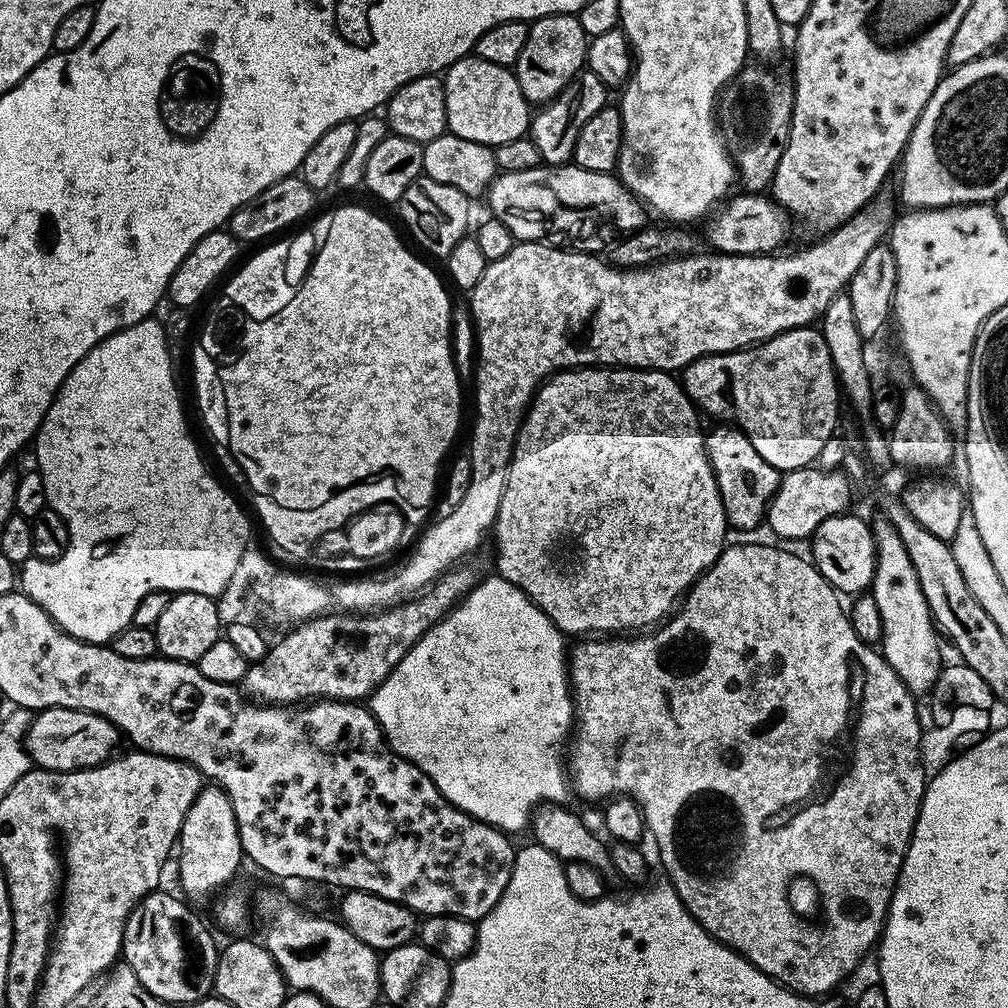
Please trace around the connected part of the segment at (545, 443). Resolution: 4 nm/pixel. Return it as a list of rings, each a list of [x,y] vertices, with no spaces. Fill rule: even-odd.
[[[623,366],[570,368],[567,372],[555,372],[554,375],[549,376],[548,379],[537,388],[536,395],[532,397],[532,402],[528,405],[528,410],[524,414],[524,420],[520,424],[520,432],[516,435],[516,445],[512,451],[512,461],[510,462],[510,470],[506,478],[506,490],[502,494],[502,502],[498,506],[498,514],[496,515],[496,522],[494,525],[494,537],[496,536],[495,571],[506,582],[510,582],[514,587],[519,588],[521,592],[525,592],[525,594],[531,598],[532,603],[537,604],[541,610],[560,627],[561,632],[567,634],[569,637],[580,636],[576,638],[588,638],[593,634],[636,634],[641,630],[648,630],[653,626],[659,625],[661,621],[677,607],[678,601],[687,593],[688,589],[695,584],[696,579],[698,579],[705,570],[712,567],[712,563],[720,557],[721,552],[723,552],[726,547],[725,536],[729,531],[728,519],[724,513],[722,498],[718,494],[716,475],[714,474],[712,463],[708,457],[708,451],[704,445],[705,433],[703,431],[700,432],[699,418],[701,419],[701,417],[698,415],[698,409],[696,405],[693,404],[692,399],[685,394],[681,381],[677,379],[677,377],[675,380],[672,376],[675,375],[669,374],[664,370],[625,368]]]

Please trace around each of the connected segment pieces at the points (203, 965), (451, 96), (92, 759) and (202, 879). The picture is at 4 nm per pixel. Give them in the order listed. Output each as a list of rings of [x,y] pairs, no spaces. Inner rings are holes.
[[[157,890],[142,897],[136,904],[136,909],[128,915],[124,927],[122,960],[130,966],[130,970],[134,970],[138,982],[142,982],[142,986],[146,986],[146,990],[164,1001],[165,1005],[190,1006],[195,1000],[205,999],[213,991],[216,982],[218,943],[216,944],[215,938],[208,933],[207,926],[187,908],[189,905],[179,895],[171,896],[164,891]]]
[[[475,54],[464,56],[443,73],[447,131],[470,142],[495,146],[525,135],[530,128],[530,105],[512,68],[494,66]]]
[[[41,708],[32,717],[26,747],[36,768],[72,772],[75,768],[93,768],[95,764],[111,760],[119,740],[122,740],[120,729],[98,714],[77,708]]]
[[[219,786],[200,789],[194,806],[190,806],[180,827],[178,856],[179,852],[180,884],[184,887],[183,895],[189,901],[204,900],[208,895],[211,897],[219,893],[227,885],[224,883],[239,870],[242,849],[238,822],[234,818],[234,806],[230,806],[230,798]]]

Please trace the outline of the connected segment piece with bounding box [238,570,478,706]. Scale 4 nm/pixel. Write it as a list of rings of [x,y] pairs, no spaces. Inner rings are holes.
[[[449,570],[435,584],[424,589],[419,596],[371,614],[329,614],[293,627],[277,644],[273,643],[264,659],[249,663],[246,674],[238,685],[249,701],[265,706],[300,706],[318,700],[343,700],[364,702],[376,691],[376,687],[398,666],[398,662],[440,620],[443,620],[470,589],[476,587],[478,576],[472,572]]]

